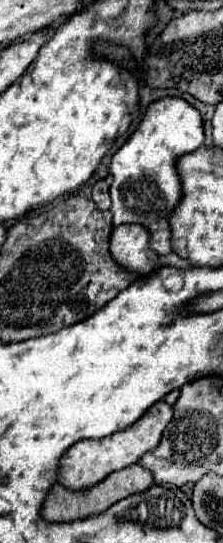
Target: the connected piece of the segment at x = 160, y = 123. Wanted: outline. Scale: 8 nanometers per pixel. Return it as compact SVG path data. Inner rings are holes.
M165 97L149 105L147 115L139 123L137 131L127 139L127 143L113 155L109 173L113 175L111 183L111 213L113 213L113 225L125 225L125 223L139 223L143 227L149 227L153 219L167 219L175 207L179 205L183 197L181 179L177 173L177 161L179 157L197 151L205 141L203 135L203 121L195 107L191 107L185 99L179 97Z

